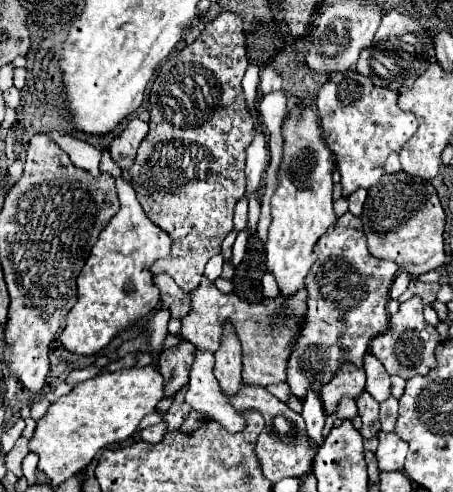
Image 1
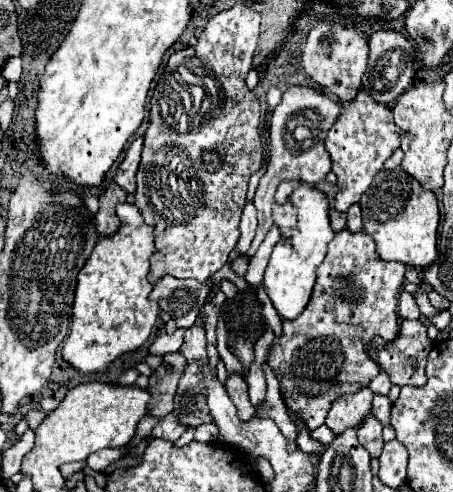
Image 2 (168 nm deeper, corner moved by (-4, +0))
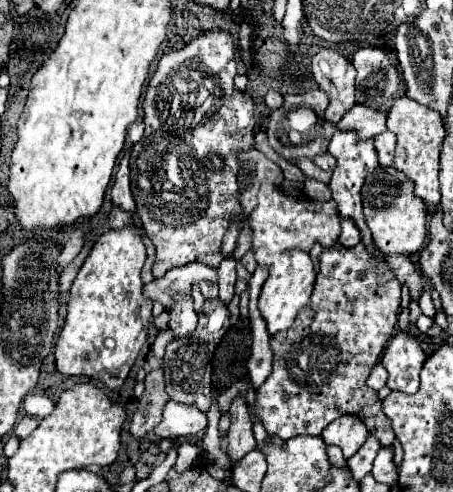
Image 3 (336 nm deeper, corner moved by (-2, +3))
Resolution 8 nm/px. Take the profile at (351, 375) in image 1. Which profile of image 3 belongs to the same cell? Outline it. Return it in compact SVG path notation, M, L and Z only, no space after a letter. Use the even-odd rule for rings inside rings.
M348 413L328 423L328 427L322 431L324 443L338 445L344 453L344 459L350 459L362 447L366 437L368 429L362 423L362 419L358 415L348 415Z

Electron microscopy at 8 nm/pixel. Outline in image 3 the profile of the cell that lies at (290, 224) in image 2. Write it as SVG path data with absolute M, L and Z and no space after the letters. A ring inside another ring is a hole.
M264 181L258 191L258 207L250 213L252 225L252 247L256 251L258 265L270 267L286 249L302 247L310 251L312 243L320 241L324 247L334 245L340 235L340 219L336 213L336 203L314 203L306 195L288 197L276 185Z

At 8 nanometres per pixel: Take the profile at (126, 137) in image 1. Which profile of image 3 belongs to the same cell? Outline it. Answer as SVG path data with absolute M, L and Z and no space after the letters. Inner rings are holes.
M130 151L124 153L120 165L118 165L118 173L116 173L116 181L112 185L112 203L122 207L124 211L134 211L134 199L130 193L130 167L128 167L128 159L130 159Z

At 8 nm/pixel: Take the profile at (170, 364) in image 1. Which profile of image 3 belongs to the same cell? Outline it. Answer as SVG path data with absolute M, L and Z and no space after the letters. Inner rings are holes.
M162 369L150 371L144 379L144 385L146 385L146 389L138 401L138 409L136 409L136 413L132 417L132 425L130 425L130 433L138 439L148 435L162 421L162 409L170 401L166 387L164 387Z

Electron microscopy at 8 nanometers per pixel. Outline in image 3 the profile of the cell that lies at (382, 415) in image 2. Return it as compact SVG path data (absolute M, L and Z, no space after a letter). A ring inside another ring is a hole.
M336 241L332 247L328 247L328 249L324 249L324 251L320 253L318 261L320 261L320 271L318 271L318 277L316 277L316 285L314 285L314 293L312 293L312 299L310 299L310 307L306 307L306 309L298 315L296 323L294 323L288 331L280 331L280 333L276 333L276 335L270 339L270 347L272 347L272 353L274 353L274 363L272 363L272 373L270 373L270 377L268 377L268 379L264 381L264 385L258 387L258 391L256 391L256 409L258 409L258 415L260 415L264 427L266 427L266 431L268 431L270 435L278 435L280 439L290 439L290 437L296 437L296 435L320 435L322 429L324 429L330 421L334 421L336 417L340 417L340 415L344 415L344 413L354 413L354 415L358 415L358 417L366 423L368 431L370 431L382 445L392 445L392 441L394 441L392 423L390 423L390 419L382 413L382 401L380 401L378 393L366 385L366 379L368 379L370 371L374 369L374 365L378 363L380 353L384 351L388 339L396 333L396 327L398 327L398 307L400 307L400 281L398 281L398 279L390 279L390 281L384 281L384 283L380 281L380 277L382 277L382 275L388 275L392 269L390 269L390 265L388 265L384 259L378 259L378 257L370 255L368 249L366 249L366 245L364 245L364 241L360 241L360 243L354 245L354 247L344 247L340 241Z

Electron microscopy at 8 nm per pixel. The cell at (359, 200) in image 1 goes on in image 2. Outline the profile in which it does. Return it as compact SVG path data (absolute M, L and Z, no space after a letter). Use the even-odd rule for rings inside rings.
M354 204L350 210L348 210L348 224L346 224L346 230L348 232L360 232L362 230L362 216L360 216L360 206Z

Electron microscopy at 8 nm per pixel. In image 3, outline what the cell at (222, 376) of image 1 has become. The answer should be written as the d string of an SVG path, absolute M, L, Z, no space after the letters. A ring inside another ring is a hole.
M238 395L230 405L230 419L232 425L228 429L228 457L230 461L242 459L248 451L256 449L256 439L252 433L252 419L248 413L246 397Z

